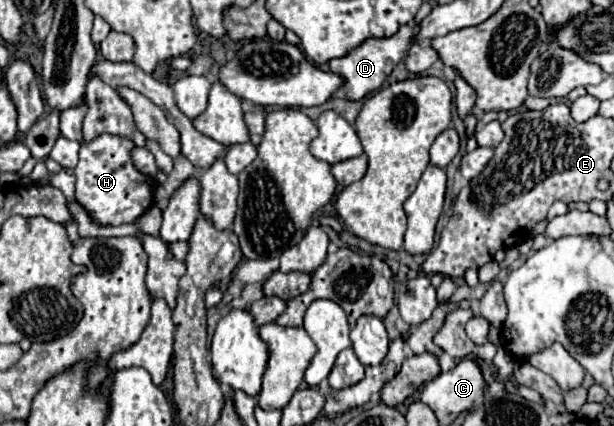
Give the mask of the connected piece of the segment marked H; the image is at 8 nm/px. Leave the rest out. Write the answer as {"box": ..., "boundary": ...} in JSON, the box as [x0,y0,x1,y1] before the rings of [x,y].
{"box":[60,104,154,224],"boundary":[[[78,104],[76,108],[68,108],[60,114],[60,134],[68,140],[80,142],[80,160],[74,168],[76,172],[76,202],[88,208],[90,216],[100,224],[132,224],[136,218],[148,212],[154,206],[154,178],[144,176],[132,164],[134,142],[124,136],[100,134],[92,142],[84,142],[82,138],[82,120],[88,112],[88,104]]]}

